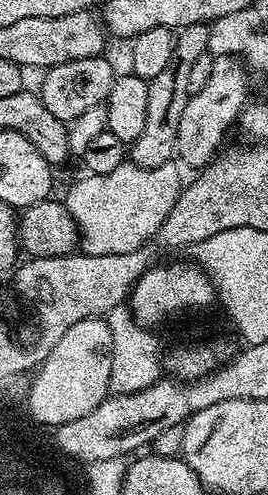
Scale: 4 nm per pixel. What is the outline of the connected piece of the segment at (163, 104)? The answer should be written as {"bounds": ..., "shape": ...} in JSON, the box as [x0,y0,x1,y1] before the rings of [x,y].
{"bounds":[129,25,209,168],"shape":[[[206,25],[184,26],[178,31],[175,39],[175,51],[169,59],[168,66],[159,75],[149,79],[149,105],[145,111],[145,129],[135,142],[130,143],[129,158],[141,168],[157,168],[161,164],[172,161],[176,157],[177,123],[181,120],[181,112],[185,112],[188,100],[187,85],[189,72],[197,56],[208,53],[209,30]]]}

